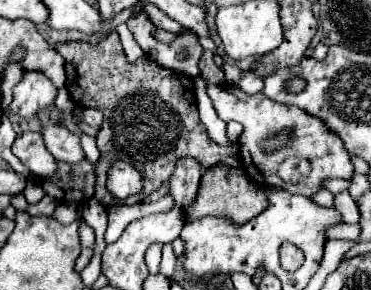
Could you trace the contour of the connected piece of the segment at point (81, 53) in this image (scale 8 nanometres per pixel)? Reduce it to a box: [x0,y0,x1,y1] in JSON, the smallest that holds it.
[54,29,240,206]

